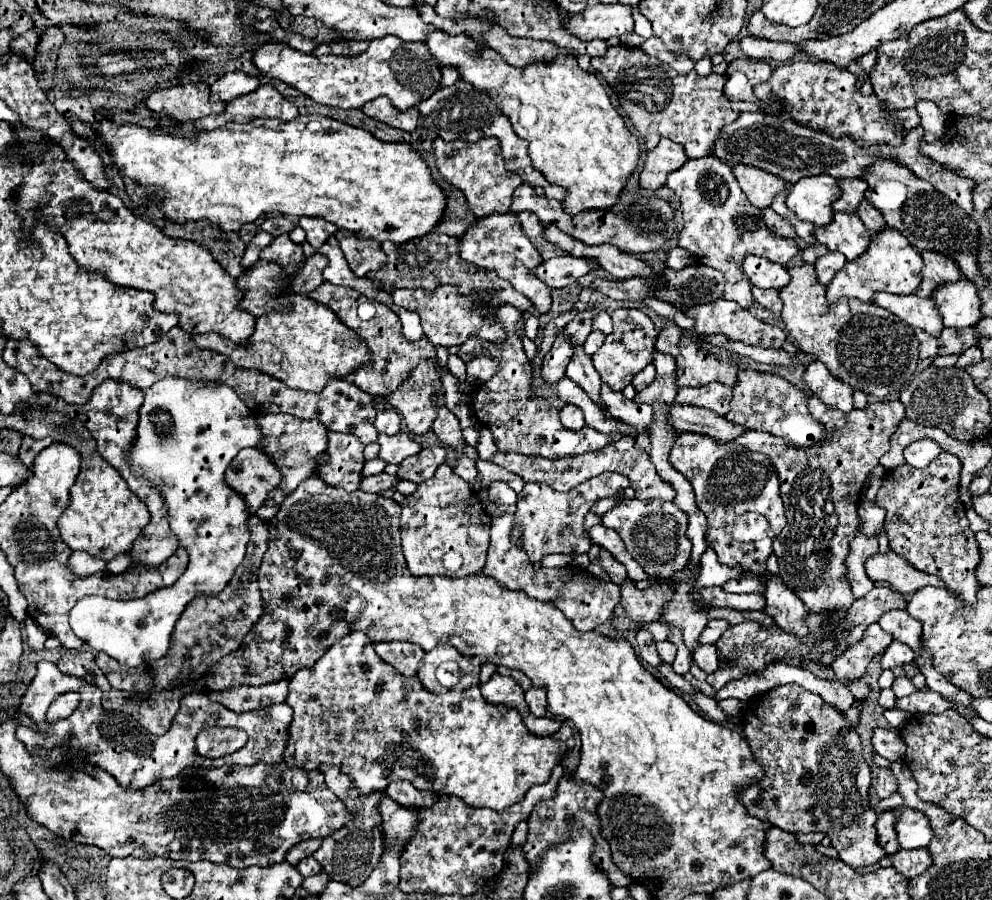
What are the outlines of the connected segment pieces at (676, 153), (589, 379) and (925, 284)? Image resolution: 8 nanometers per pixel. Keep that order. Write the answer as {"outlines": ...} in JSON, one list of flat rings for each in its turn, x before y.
{"outlines":[[[662,138,660,144,648,152,644,170,640,172,640,188,660,188,666,184,666,176,672,170,678,170,686,162,684,148,668,138]],[[576,346,576,352,574,352,574,356,572,356,572,360,570,360,568,368,566,368,566,376,568,376,570,380,574,380,574,382,590,396,590,400,602,408,602,412,604,412,606,416,610,416,606,404,604,404,602,398,600,398,602,380,600,380,598,372,594,370,590,356,584,354,582,346]],[[924,250,924,252,920,252,920,256,924,260,924,268,920,272,922,280,920,280,918,288,916,288,916,296,928,298,934,286,940,286,944,282,952,282,952,280,960,280,962,278,960,268,946,254]]]}

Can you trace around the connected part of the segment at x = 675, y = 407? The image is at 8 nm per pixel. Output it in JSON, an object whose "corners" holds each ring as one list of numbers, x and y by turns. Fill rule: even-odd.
{"corners":[[670,404,666,418,678,432,706,434,714,440,736,438,736,434,744,432,742,426,732,426,724,416,688,404]]}

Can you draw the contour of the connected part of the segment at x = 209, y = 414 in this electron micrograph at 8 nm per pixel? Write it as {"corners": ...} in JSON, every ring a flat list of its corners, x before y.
{"corners":[[164,378,150,386,144,394,144,402,138,412,136,436,128,448,128,466,134,476,144,478,152,484,154,490,164,498,170,530,180,542,180,548,188,552,188,568,186,572,168,588,154,590,146,594,142,600,112,600,101,596,86,596,70,610,70,626,90,648,106,652,116,658,124,666,140,666,146,660,158,660,166,654,172,630,184,612,186,604,198,594,218,594,228,580,232,578,236,566,242,562,246,554,246,544,250,538,248,518,250,510,244,498,234,492,226,480,224,470,246,446,256,448,264,440,264,434,256,422,256,414,244,406,238,394,220,382,204,382,204,380,186,380,186,378]]}

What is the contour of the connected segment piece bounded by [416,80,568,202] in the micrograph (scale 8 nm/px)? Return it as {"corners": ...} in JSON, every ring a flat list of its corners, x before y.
{"corners":[[456,80,456,84,452,84,450,88,436,90,428,100,420,102,416,108,420,112,420,124,430,128,434,134,438,134,446,142,456,140,456,138,478,140,482,136,496,136,500,140,502,156,506,160,508,170,516,172,522,178,522,182,526,182,530,186,542,186,546,192,546,198,554,198,560,202,566,198,566,194,568,194,566,188,546,182,546,178,532,166,532,162,528,158,528,150,526,150,528,144,514,134,510,122,500,114,496,104,486,94,476,94,476,90,472,90,472,86,468,86,468,82]]}

